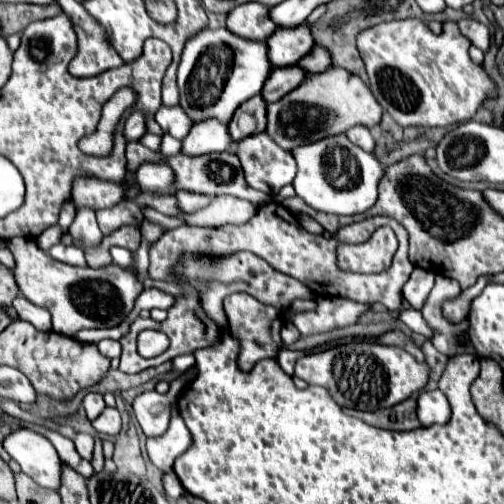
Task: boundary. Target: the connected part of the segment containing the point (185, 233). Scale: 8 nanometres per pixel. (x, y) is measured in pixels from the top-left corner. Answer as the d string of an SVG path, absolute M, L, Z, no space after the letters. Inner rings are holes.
M267 202L259 208L259 212L245 224L225 224L219 228L197 228L197 226L181 226L167 230L151 248L149 248L149 276L153 280L171 280L171 270L177 264L181 252L195 252L195 254L211 254L211 256L221 256L221 254L235 254L241 250L253 252L255 256L263 258L267 264L275 266L275 270L297 278L299 282L307 284L313 292L317 294L329 294L329 296L341 296L341 298L351 298L359 302L381 302L389 310L397 310L401 306L401 288L409 280L413 272L413 264L407 260L407 230L393 218L387 216L371 216L361 222L349 224L341 228L335 236L329 240L325 236L315 236L309 234L307 230L301 228L297 218L287 212L281 204L277 202ZM379 226L391 226L393 232L397 234L399 240L399 250L395 254L395 270L387 270L381 274L353 274L353 272L341 272L337 268L337 244L347 242L347 244L359 244L367 242L371 234Z

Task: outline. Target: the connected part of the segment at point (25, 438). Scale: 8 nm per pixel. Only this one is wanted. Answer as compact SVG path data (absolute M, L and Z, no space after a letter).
M19 428L5 438L5 450L21 464L21 470L33 478L41 488L59 490L61 486L61 460L53 444L33 432Z

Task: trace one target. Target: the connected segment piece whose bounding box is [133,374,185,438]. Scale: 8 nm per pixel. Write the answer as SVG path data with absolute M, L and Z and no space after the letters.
M181 374L177 380L171 382L171 388L165 396L157 392L143 392L141 396L135 398L133 410L137 416L137 422L143 428L143 434L147 438L157 438L163 436L167 426L169 426L169 416L171 416L171 404L181 396L185 384L183 384L185 374Z

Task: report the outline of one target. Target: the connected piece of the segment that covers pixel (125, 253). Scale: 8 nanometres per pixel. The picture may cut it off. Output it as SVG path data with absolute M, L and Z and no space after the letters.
M113 246L109 251L113 263L124 268L135 268L134 254L131 251L119 246Z

